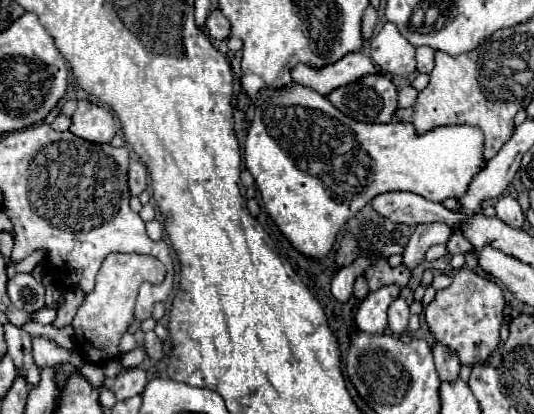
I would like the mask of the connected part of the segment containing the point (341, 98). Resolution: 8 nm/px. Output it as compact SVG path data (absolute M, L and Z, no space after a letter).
M371 73L337 87L327 99L341 113L361 123L389 123L399 107L397 87L383 73Z

